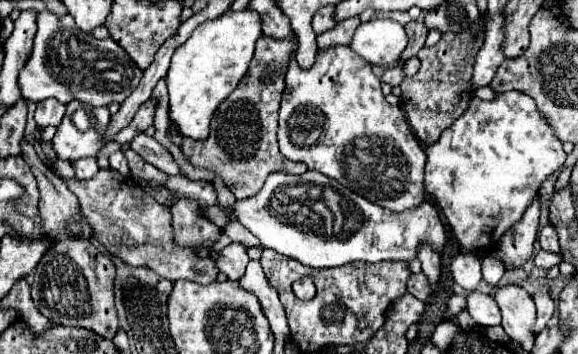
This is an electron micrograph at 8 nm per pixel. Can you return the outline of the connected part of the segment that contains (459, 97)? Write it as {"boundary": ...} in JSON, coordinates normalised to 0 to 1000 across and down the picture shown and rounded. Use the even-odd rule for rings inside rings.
{"boundary":[[[825,65],[822,76],[815,76],[815,88],[798,88],[794,99],[766,99],[763,116],[739,138],[732,133],[725,144],[725,167],[728,167],[728,195],[715,212],[715,218],[701,218],[694,234],[694,297],[701,308],[704,342],[715,364],[715,376],[721,381],[721,393],[735,410],[746,410],[753,393],[760,393],[760,381],[780,359],[811,302],[815,285],[815,223],[818,223],[818,178],[822,178],[822,155],[829,144],[829,133],[836,127],[836,65]]]}

